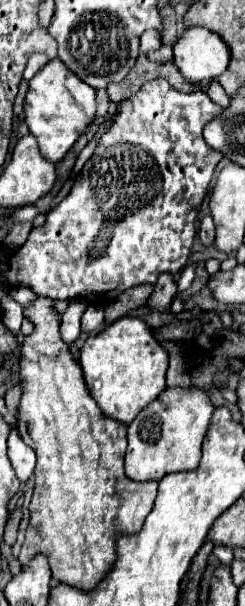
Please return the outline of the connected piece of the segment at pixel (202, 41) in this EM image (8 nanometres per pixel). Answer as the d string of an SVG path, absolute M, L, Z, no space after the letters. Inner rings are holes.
M203 26L187 28L173 46L175 64L181 74L191 82L201 82L219 76L227 70L229 48L215 36L215 32Z

